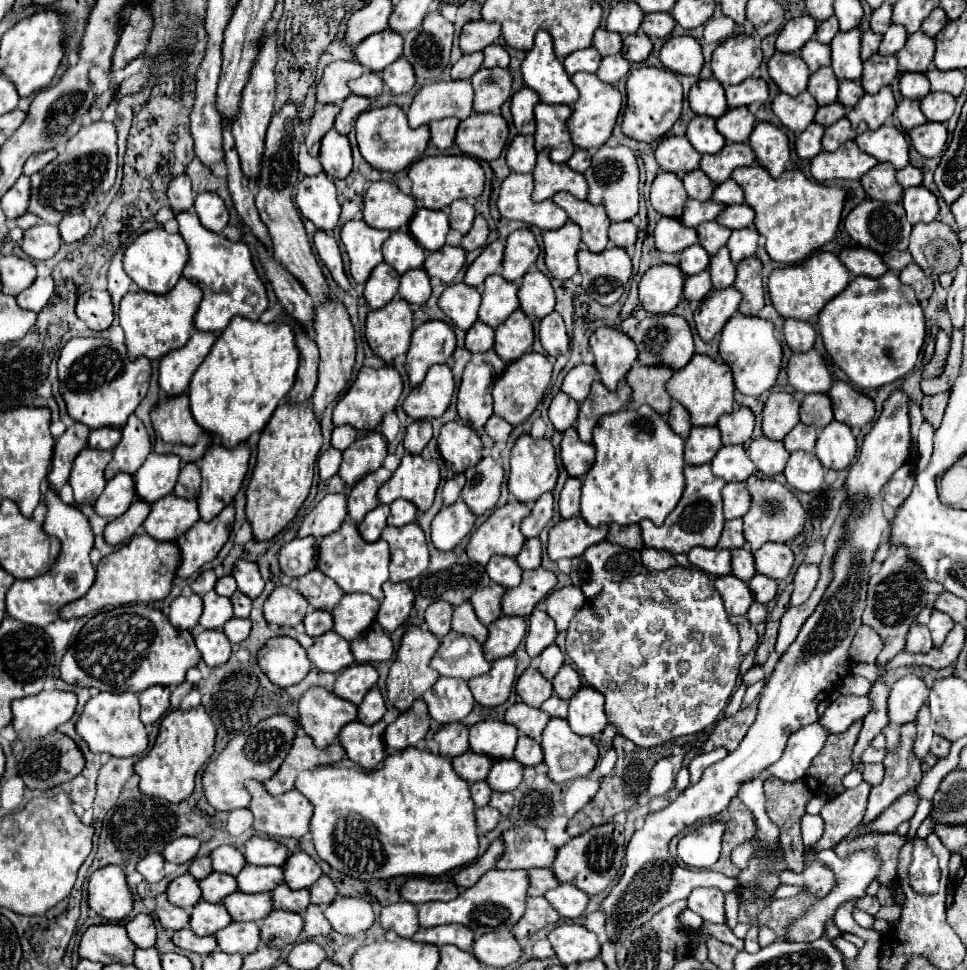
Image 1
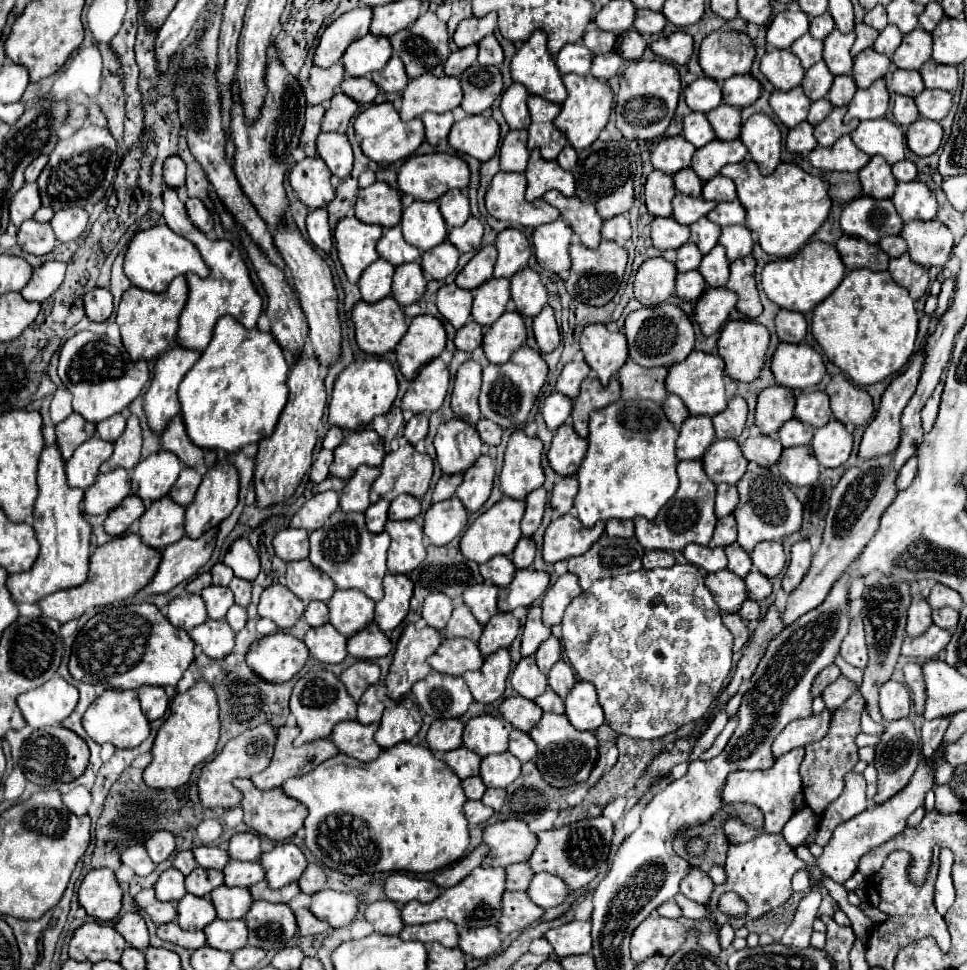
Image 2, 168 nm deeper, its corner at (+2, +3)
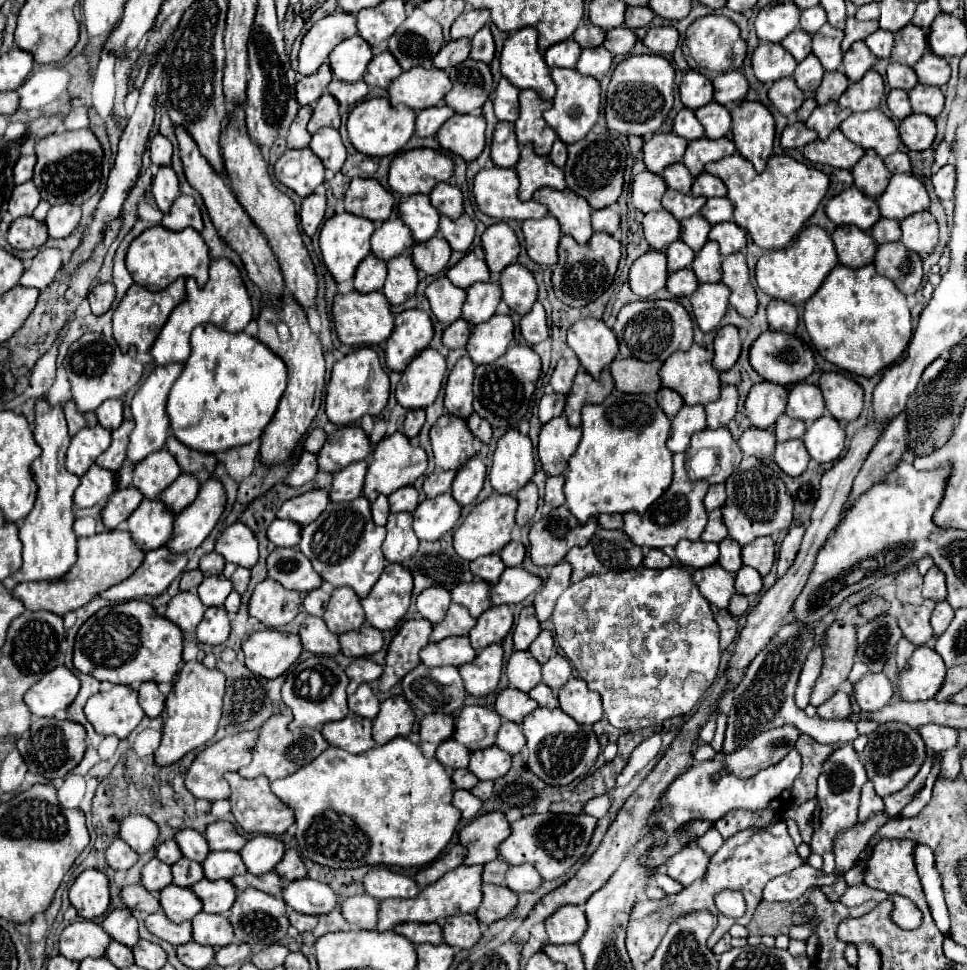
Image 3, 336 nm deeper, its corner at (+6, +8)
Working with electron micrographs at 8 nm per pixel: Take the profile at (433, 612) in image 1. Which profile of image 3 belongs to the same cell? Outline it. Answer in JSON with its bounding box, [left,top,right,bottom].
[416,586,450,624]

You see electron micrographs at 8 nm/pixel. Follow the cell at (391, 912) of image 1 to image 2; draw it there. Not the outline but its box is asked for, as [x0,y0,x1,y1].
[366,899,404,935]

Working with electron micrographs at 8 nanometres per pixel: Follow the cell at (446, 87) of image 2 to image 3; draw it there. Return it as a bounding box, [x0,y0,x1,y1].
[388,68,452,112]

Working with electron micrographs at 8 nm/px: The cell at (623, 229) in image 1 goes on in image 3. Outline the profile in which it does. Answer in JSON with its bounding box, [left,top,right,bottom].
[592,208,620,234]

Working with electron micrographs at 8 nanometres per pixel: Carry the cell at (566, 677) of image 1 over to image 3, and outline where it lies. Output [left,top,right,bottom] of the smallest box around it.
[542,654,572,690]

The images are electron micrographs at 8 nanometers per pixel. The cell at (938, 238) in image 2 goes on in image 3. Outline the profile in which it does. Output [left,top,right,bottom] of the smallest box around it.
[902,212,938,254]

